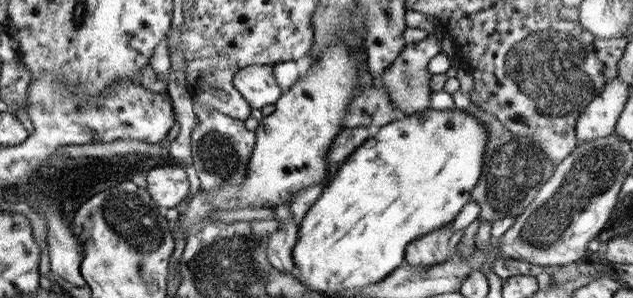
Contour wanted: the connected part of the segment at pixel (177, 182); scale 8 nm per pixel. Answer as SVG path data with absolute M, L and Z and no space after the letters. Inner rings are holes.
M159 167L147 173L147 194L156 206L171 209L188 194L189 183L181 167Z

